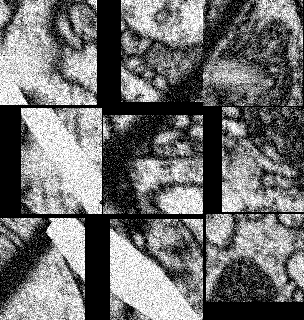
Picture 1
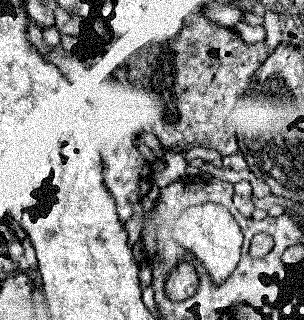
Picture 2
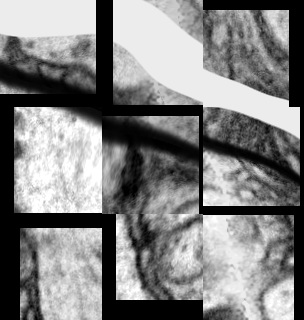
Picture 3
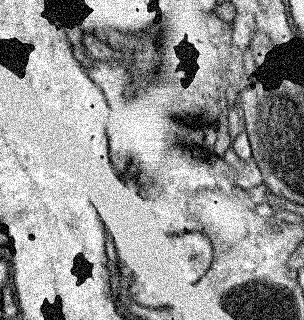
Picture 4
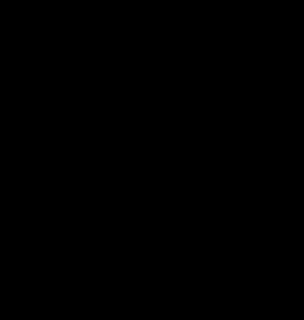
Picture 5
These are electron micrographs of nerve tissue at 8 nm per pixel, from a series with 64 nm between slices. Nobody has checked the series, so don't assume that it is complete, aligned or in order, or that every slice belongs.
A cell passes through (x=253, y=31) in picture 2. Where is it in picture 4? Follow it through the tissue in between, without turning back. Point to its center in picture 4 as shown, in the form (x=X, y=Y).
(x=244, y=29)

